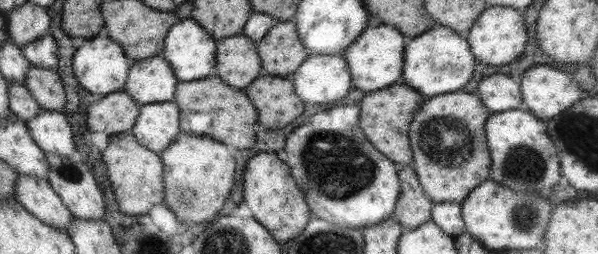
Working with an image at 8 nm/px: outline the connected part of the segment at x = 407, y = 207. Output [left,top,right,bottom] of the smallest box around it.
[393,166,433,231]

